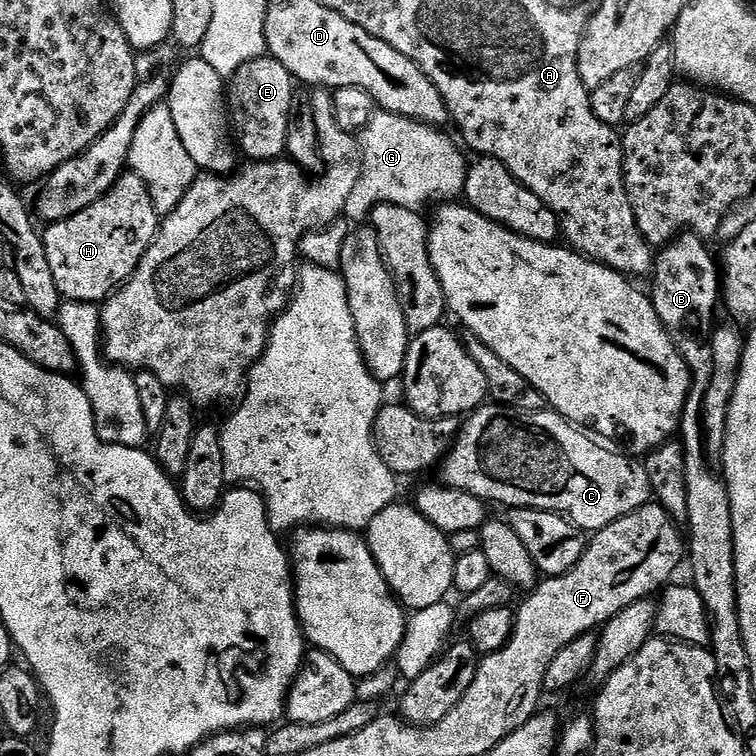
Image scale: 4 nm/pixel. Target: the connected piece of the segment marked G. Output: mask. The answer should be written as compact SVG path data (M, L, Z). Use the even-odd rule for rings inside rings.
M383 110L375 111L367 127L358 134L364 173L355 177L351 185L350 202L346 202L344 216L352 220L363 216L365 219L378 204L424 210L427 204L436 206L463 197L470 160L460 153L461 145L456 145L442 132L433 125Z

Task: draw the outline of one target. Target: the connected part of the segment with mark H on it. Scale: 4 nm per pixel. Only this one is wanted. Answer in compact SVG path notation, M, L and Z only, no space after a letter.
M128 170L116 179L116 185L98 202L86 206L86 210L78 210L78 214L70 218L49 223L45 227L48 229L43 229L42 239L46 259L50 261L50 274L54 274L54 286L58 286L61 297L65 301L77 300L83 304L95 305L107 300L115 289L136 273L136 267L156 237L160 222L161 217L154 210L150 190L146 190L146 182Z

